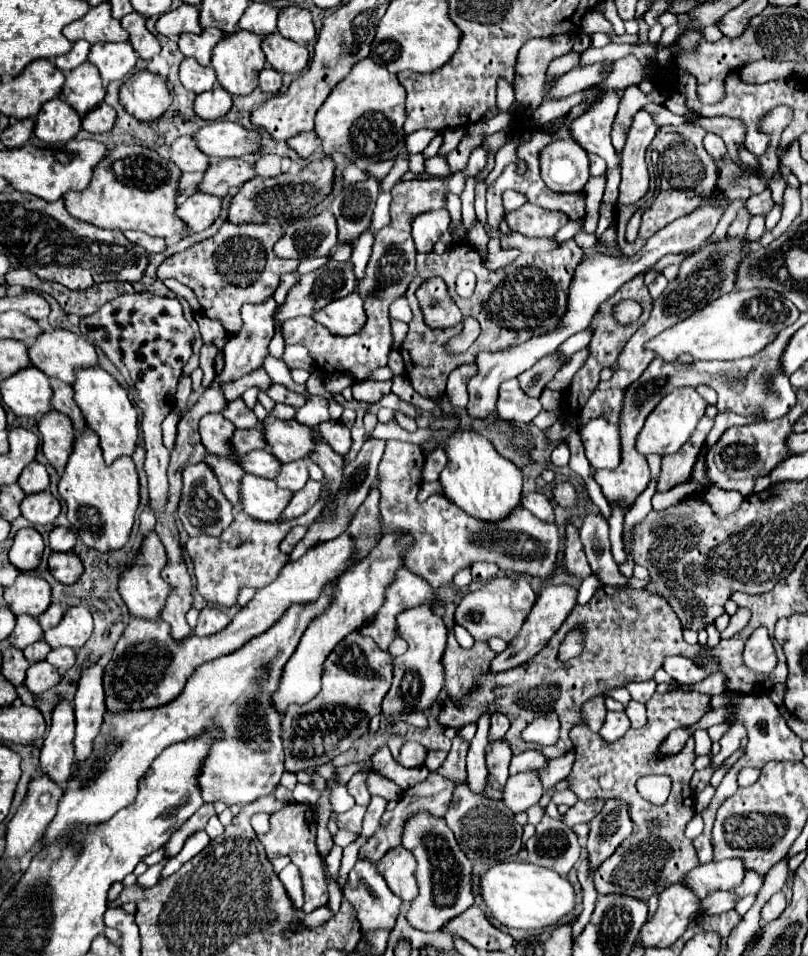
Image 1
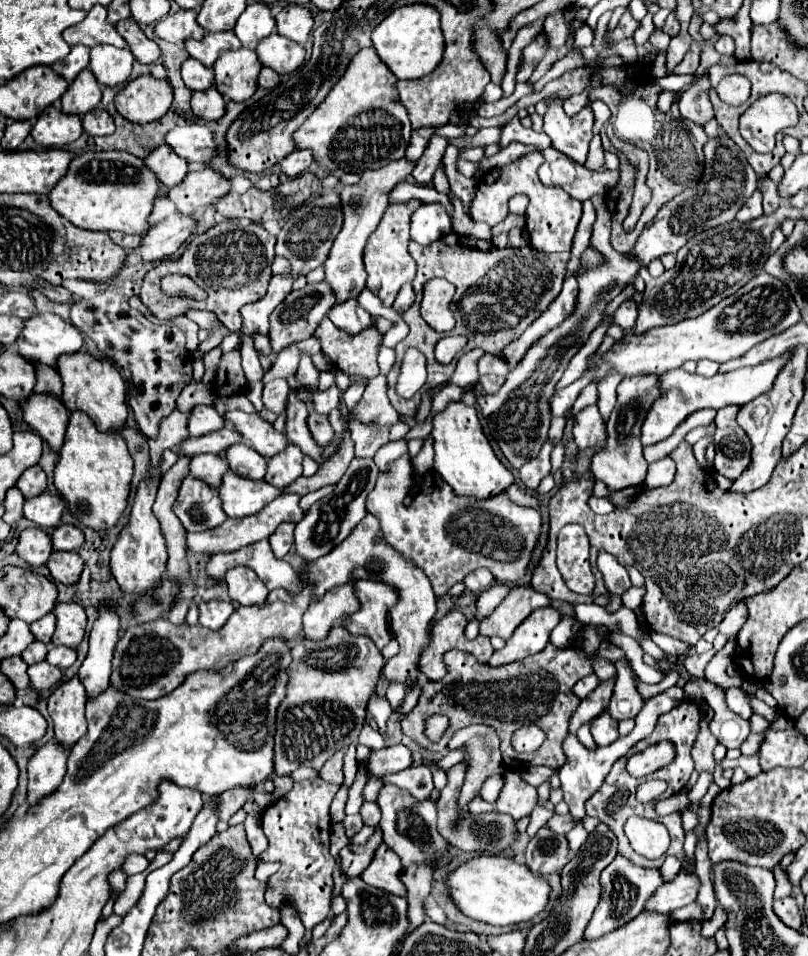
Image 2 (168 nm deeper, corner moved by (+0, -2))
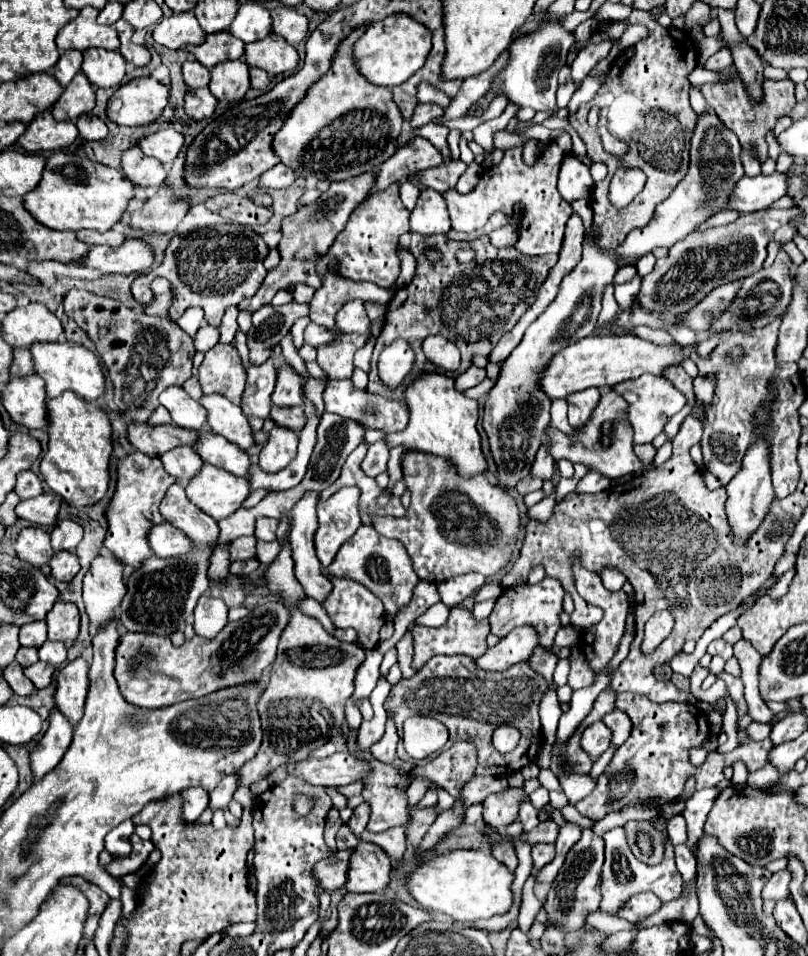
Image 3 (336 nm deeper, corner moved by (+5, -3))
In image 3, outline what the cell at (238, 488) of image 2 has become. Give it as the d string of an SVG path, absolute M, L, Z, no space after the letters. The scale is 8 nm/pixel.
M203 465L201 473L185 485L189 499L207 515L221 521L233 515L251 495L249 477L235 477L219 467Z

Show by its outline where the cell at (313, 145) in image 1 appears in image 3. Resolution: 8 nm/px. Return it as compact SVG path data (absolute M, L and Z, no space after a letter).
M277 163L273 169L265 171L265 175L261 175L259 185L267 187L267 189L281 189L281 187L289 187L295 181L295 171L283 163Z

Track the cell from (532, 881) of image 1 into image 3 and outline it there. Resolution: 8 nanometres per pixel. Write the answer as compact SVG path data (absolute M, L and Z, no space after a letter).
M457 849L421 863L409 877L409 893L427 909L449 915L459 923L471 923L505 915L511 909L513 879L515 875L505 863L497 861L489 851Z

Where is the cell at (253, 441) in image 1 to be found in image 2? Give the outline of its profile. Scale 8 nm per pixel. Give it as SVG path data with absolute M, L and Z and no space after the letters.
M222 428L198 438L188 438L184 442L180 442L178 446L178 454L180 456L196 456L196 454L222 454L228 446L238 444L242 438L240 434L236 434L232 428Z

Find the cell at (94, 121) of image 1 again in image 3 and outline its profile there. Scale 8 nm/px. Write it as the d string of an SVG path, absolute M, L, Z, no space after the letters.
M81 115L77 119L77 129L79 129L79 135L87 141L99 141L99 139L105 139L107 135L107 125L95 115Z

